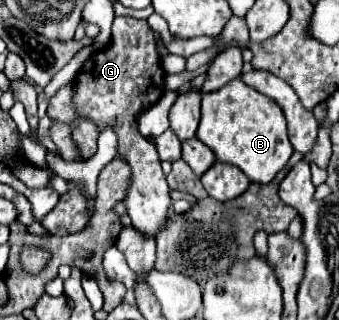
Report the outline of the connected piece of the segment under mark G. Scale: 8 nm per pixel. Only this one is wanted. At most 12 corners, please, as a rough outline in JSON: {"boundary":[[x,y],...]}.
{"boundary":[[116,17],[74,79],[74,111],[112,127],[132,179],[122,203],[156,235],[168,183],[138,115],[164,95],[148,21]]}

